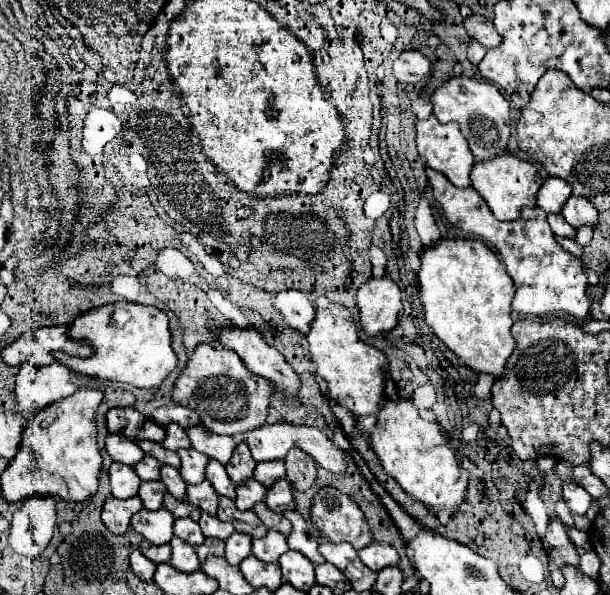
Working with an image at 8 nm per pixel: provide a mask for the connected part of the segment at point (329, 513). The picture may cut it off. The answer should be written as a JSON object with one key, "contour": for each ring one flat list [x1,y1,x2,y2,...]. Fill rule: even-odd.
{"contour":[[321,488,313,498,311,520,329,542,349,542,361,550,373,542,361,508,335,488]]}

